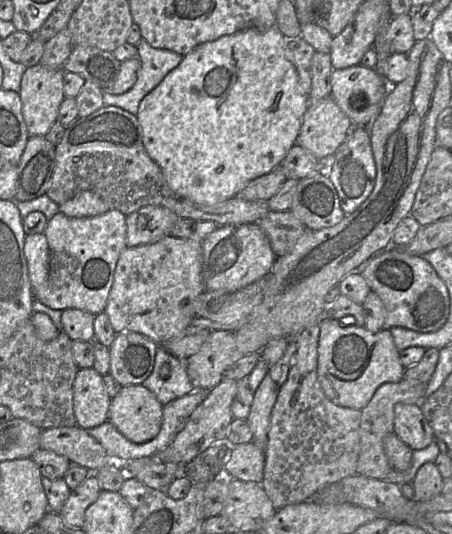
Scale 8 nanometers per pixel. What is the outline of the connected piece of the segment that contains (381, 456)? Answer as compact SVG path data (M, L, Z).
M403 378L399 382L382 384L370 402L361 410L360 453L356 474L375 479L390 479L392 466L384 448L384 438L394 432L394 407L397 403L420 404L424 398L427 384L418 380Z

